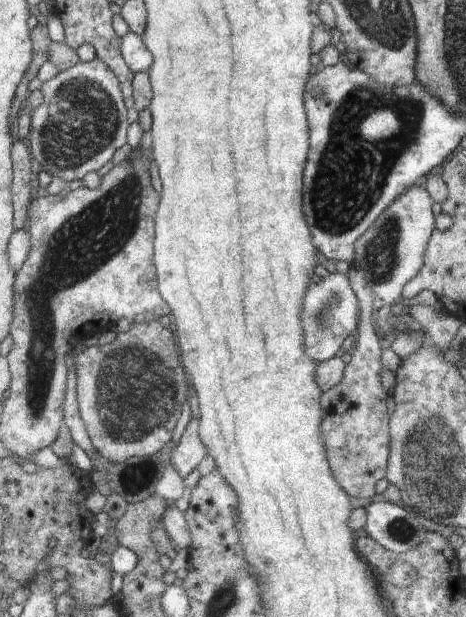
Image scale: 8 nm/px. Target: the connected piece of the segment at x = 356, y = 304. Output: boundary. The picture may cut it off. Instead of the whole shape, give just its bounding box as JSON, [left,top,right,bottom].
[303,271,364,363]

